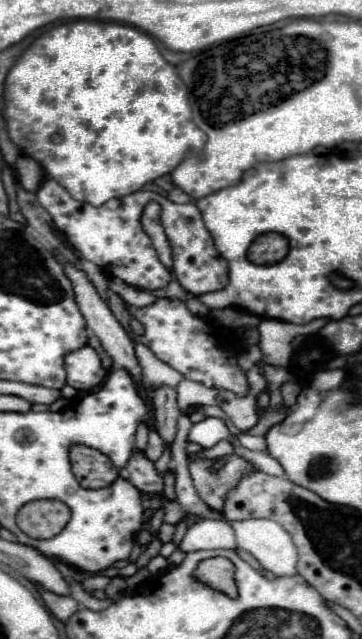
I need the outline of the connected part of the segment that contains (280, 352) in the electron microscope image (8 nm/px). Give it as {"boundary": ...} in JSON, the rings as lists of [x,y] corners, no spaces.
{"boundary":[[[264,318],[258,326],[258,332],[260,332],[258,346],[264,352],[262,362],[274,364],[274,366],[288,366],[292,360],[292,354],[294,354],[292,338],[298,334],[304,334],[304,336],[318,334],[326,322],[330,322],[330,320],[318,318],[304,326],[298,326],[298,324],[290,324],[290,322],[282,322],[282,320]]]}

